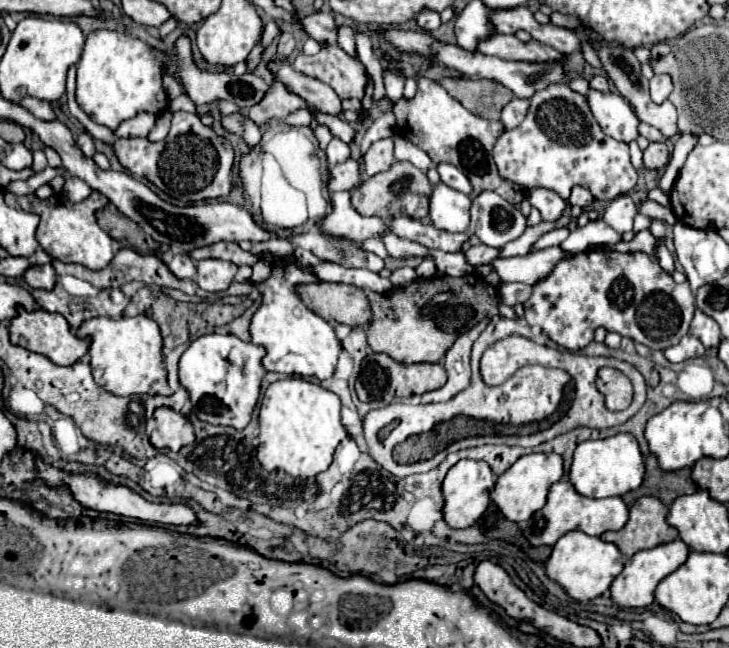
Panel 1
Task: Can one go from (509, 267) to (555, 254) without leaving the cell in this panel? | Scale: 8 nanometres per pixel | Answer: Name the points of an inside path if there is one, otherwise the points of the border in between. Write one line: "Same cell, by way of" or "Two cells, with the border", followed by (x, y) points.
Same cell, by way of (532, 263)

